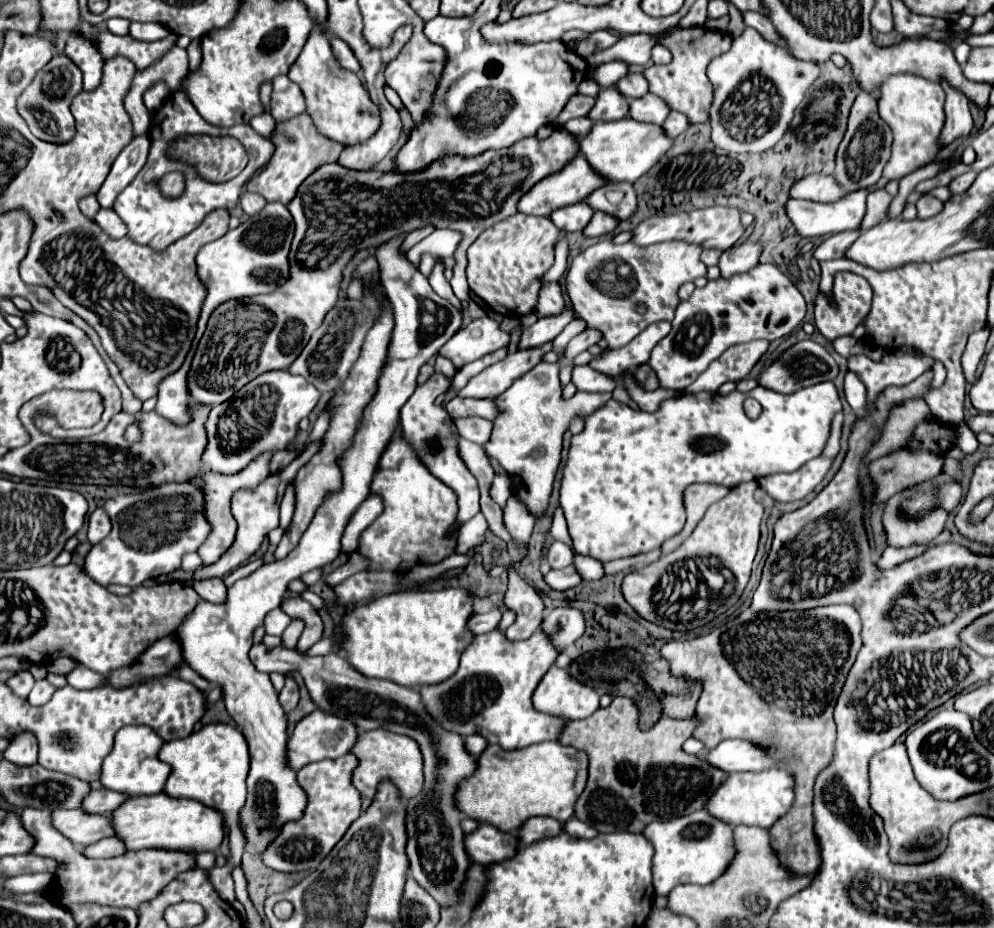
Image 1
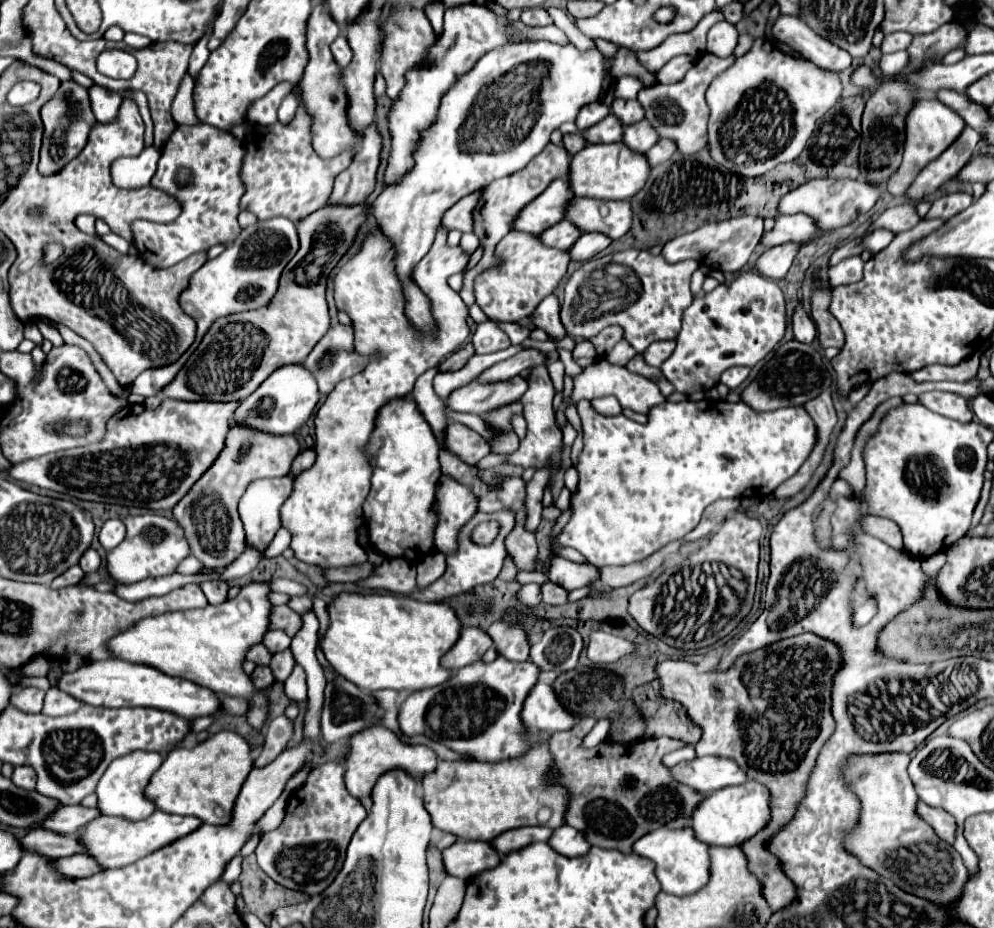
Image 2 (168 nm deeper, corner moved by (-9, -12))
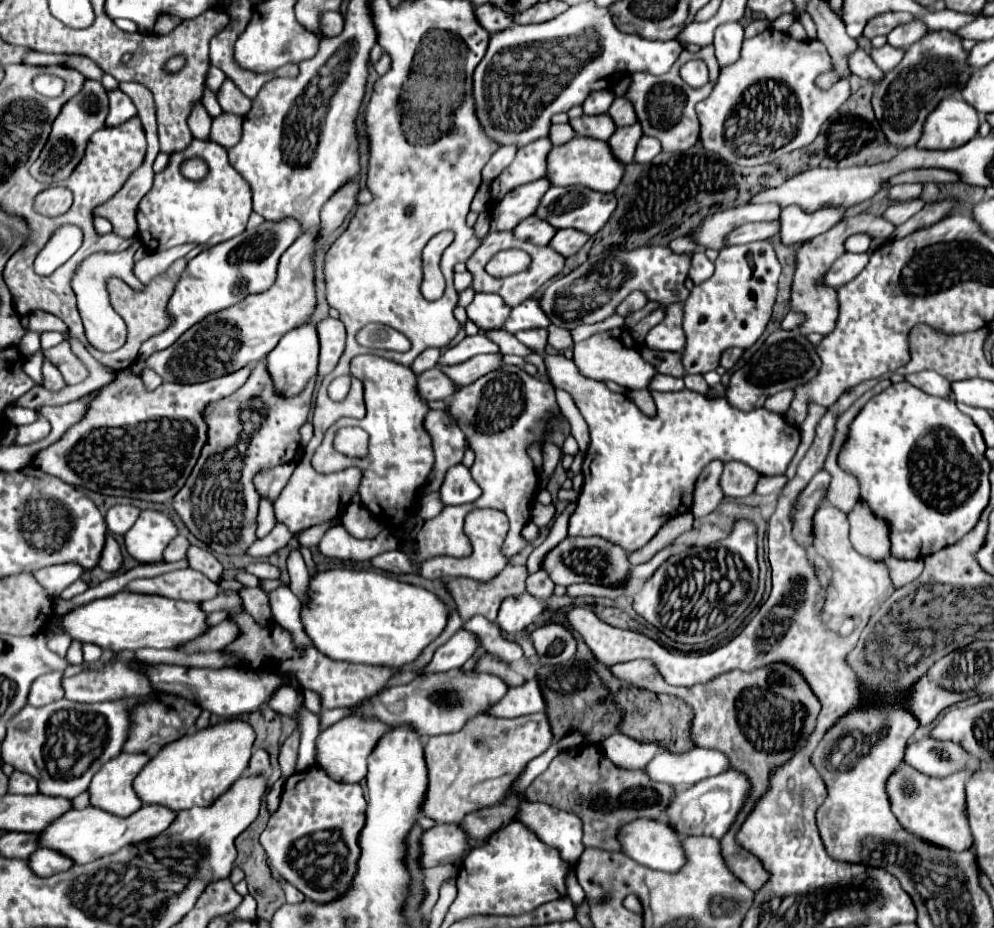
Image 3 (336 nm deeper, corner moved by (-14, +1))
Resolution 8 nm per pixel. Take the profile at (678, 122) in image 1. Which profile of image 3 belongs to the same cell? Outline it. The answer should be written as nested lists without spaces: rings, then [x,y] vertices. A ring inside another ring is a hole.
[[[644,136],[644,138],[638,142],[636,154],[634,154],[634,162],[646,164],[646,162],[650,162],[660,150],[662,150],[662,148],[660,148],[660,142],[658,142],[656,138],[646,138],[646,136]]]

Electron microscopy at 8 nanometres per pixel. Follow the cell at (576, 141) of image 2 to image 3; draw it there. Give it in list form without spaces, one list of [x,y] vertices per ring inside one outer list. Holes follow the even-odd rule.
[[[552,124],[548,138],[550,138],[552,146],[562,146],[562,144],[566,144],[570,138],[574,138],[574,130],[572,130],[570,124]]]

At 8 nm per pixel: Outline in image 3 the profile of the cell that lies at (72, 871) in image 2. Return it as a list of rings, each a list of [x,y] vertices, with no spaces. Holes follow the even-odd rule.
[[[38,848],[30,858],[28,858],[28,866],[36,876],[50,876],[50,874],[58,874],[64,872],[72,866],[72,862],[58,854],[56,850],[48,850],[48,848]]]

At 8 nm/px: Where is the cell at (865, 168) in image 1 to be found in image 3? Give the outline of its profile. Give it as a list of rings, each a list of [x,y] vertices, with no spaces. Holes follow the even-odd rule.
[[[934,30],[906,50],[902,62],[890,70],[876,86],[872,106],[886,138],[900,148],[914,146],[922,136],[922,126],[928,114],[940,104],[940,100],[952,96],[964,88],[974,68],[968,64],[968,52],[962,48],[960,38],[948,30]]]

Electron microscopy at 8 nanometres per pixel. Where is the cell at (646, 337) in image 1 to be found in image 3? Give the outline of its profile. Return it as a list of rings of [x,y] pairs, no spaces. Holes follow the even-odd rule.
[[[684,302],[666,306],[666,316],[660,324],[650,328],[646,336],[646,346],[650,346],[652,350],[682,352],[686,344],[686,334],[682,330],[682,312],[684,312]]]

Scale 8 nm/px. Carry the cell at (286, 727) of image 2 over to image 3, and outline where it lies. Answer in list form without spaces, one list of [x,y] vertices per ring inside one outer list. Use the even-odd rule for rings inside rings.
[[[256,750],[248,764],[250,776],[266,776],[270,772],[270,756],[264,750]]]

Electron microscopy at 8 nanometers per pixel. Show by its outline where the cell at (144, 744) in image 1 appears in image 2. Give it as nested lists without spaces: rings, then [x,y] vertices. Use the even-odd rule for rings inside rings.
[[[133,751],[115,759],[103,773],[95,791],[99,797],[97,807],[101,815],[117,815],[117,817],[127,817],[131,821],[149,817],[157,807],[151,799],[145,799],[145,787],[149,785],[153,773],[161,767],[161,763],[163,763],[163,757],[153,751]]]

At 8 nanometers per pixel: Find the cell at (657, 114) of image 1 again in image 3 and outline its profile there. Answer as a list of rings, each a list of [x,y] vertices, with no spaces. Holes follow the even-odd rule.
[[[638,124],[616,130],[608,140],[610,150],[614,152],[614,158],[618,158],[618,162],[622,162],[622,164],[630,164],[640,138],[642,138],[642,128]]]

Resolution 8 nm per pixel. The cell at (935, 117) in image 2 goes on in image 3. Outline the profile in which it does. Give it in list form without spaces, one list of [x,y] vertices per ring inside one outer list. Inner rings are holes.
[[[954,96],[944,98],[926,120],[918,148],[950,150],[964,146],[978,134],[978,126],[978,112],[968,102]]]

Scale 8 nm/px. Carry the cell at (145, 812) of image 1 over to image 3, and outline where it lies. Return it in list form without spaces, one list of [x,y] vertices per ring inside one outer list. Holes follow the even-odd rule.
[[[88,806],[84,810],[68,810],[38,832],[38,846],[66,854],[66,858],[70,858],[74,864],[86,864],[102,856],[110,856],[126,844],[138,844],[162,834],[162,830],[166,830],[174,818],[176,814],[172,810],[166,810],[164,806],[142,806],[128,818],[102,812],[94,806]]]

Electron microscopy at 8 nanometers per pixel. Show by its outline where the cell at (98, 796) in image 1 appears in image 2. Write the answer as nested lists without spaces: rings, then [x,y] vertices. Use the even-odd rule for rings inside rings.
[[[63,805],[61,811],[57,811],[57,815],[53,815],[53,819],[49,819],[49,823],[43,823],[43,829],[51,829],[55,833],[61,835],[79,835],[81,829],[87,827],[87,823],[91,819],[101,817],[101,811],[83,807],[83,805]]]

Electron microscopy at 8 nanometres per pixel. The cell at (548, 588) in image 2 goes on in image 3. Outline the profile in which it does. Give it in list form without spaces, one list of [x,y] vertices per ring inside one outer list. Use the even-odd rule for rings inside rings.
[[[538,570],[526,578],[526,592],[532,594],[534,598],[538,596],[542,602],[546,602],[552,596],[552,590],[554,590],[554,582],[542,570]]]

